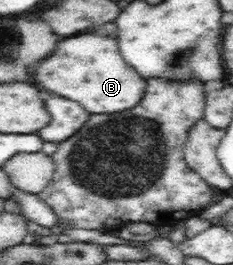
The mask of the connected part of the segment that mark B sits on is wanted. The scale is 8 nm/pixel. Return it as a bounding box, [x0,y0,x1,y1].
[36,35,144,113]

